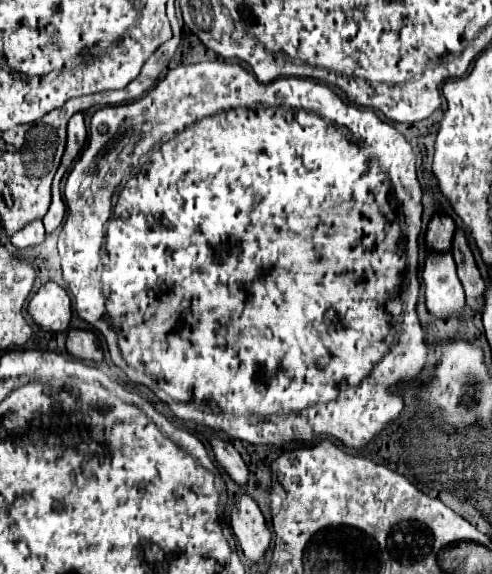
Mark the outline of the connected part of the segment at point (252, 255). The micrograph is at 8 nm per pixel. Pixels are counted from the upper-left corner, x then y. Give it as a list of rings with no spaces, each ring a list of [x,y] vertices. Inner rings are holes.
[[[220,61],[178,65],[176,69],[170,69],[166,77],[160,79],[140,99],[124,105],[108,105],[96,111],[90,123],[90,137],[86,141],[86,147],[80,159],[74,163],[72,173],[68,175],[64,187],[68,215],[59,233],[57,248],[62,257],[64,281],[68,283],[76,301],[76,313],[80,319],[84,319],[94,329],[98,329],[106,339],[106,343],[108,343],[108,333],[112,335],[112,331],[116,331],[116,365],[128,375],[130,381],[150,387],[162,401],[170,405],[174,415],[180,419],[192,419],[200,425],[226,431],[230,437],[256,445],[264,445],[264,443],[282,445],[290,441],[312,441],[320,435],[332,435],[340,439],[344,445],[358,449],[366,445],[388,421],[398,417],[398,413],[404,407],[402,397],[398,395],[400,391],[398,385],[414,379],[426,363],[424,331],[416,315],[416,301],[420,289],[420,283],[416,279],[416,269],[418,269],[416,237],[421,231],[423,207],[422,186],[418,183],[417,168],[414,163],[416,159],[412,147],[402,137],[402,133],[398,133],[392,125],[380,121],[374,111],[360,109],[340,99],[324,83],[300,79],[300,77],[278,77],[270,83],[262,83],[256,79],[254,73],[248,73],[244,67],[236,63],[220,63]],[[288,81],[294,81],[292,97],[298,101],[296,103],[298,107],[328,107],[328,111],[312,113],[312,111],[292,111],[292,107],[284,107],[288,105],[288,91],[290,91]],[[260,103],[280,103],[282,107],[270,107]],[[194,115],[210,115],[210,117],[204,117],[194,123]],[[110,161],[136,161],[136,167],[132,167],[128,183],[124,183],[124,189],[120,191],[114,209],[112,209],[112,193],[116,187],[116,179],[106,177],[108,169],[112,167]],[[396,201],[404,203],[404,217],[400,215]],[[406,283],[408,283],[408,299],[404,299],[404,311],[400,311],[400,301],[402,301],[400,287]]]

